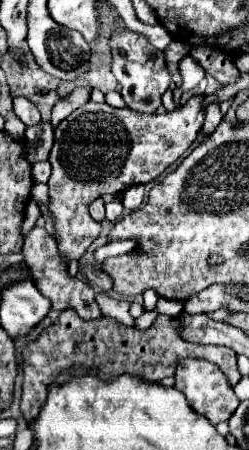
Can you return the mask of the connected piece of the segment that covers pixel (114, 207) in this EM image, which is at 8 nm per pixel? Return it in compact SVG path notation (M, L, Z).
M118 194L116 200L112 200L110 204L106 204L106 218L110 222L116 222L122 216L122 210L124 210L124 206L122 206L122 194Z

